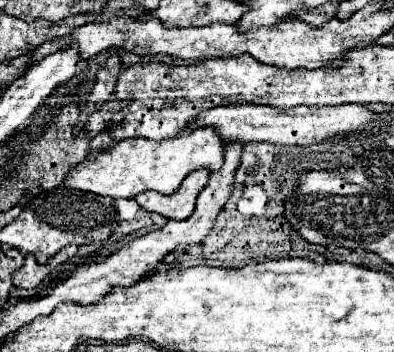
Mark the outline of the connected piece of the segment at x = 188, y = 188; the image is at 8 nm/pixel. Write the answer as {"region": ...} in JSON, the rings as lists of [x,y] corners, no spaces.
{"region":[[[195,171],[195,175],[187,175],[183,187],[175,191],[175,195],[161,195],[155,191],[145,191],[135,197],[139,207],[151,213],[159,213],[167,219],[187,219],[193,209],[201,189],[207,185],[209,171]]]}

